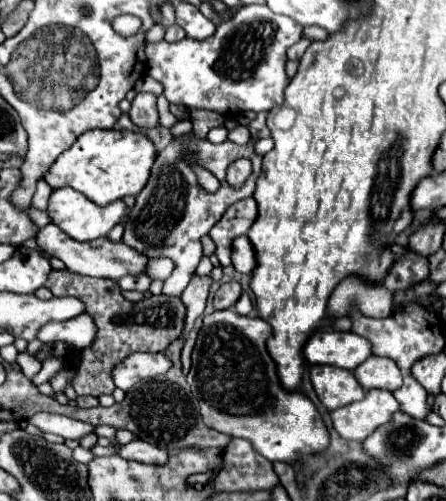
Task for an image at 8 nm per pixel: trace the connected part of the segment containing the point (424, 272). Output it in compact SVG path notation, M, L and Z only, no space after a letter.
M408 253L398 257L398 261L390 269L390 277L386 277L384 285L390 293L406 291L428 279L428 259L416 257L416 253Z

